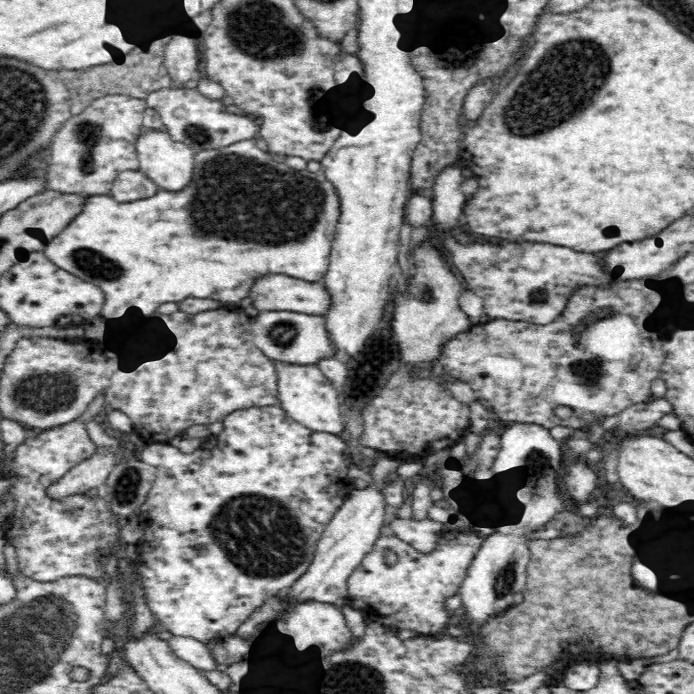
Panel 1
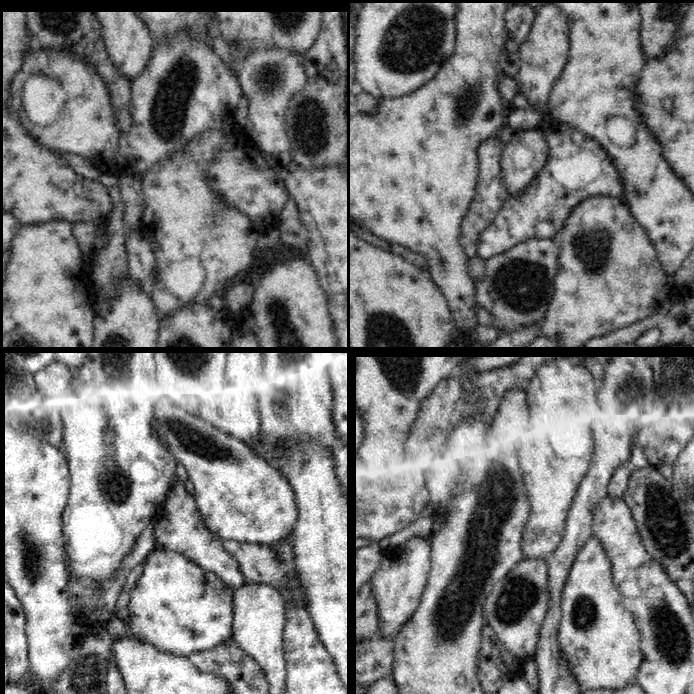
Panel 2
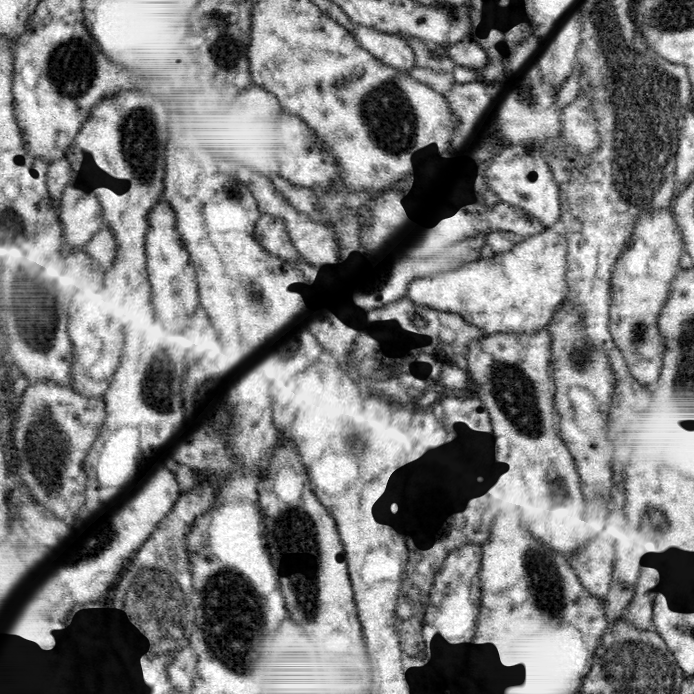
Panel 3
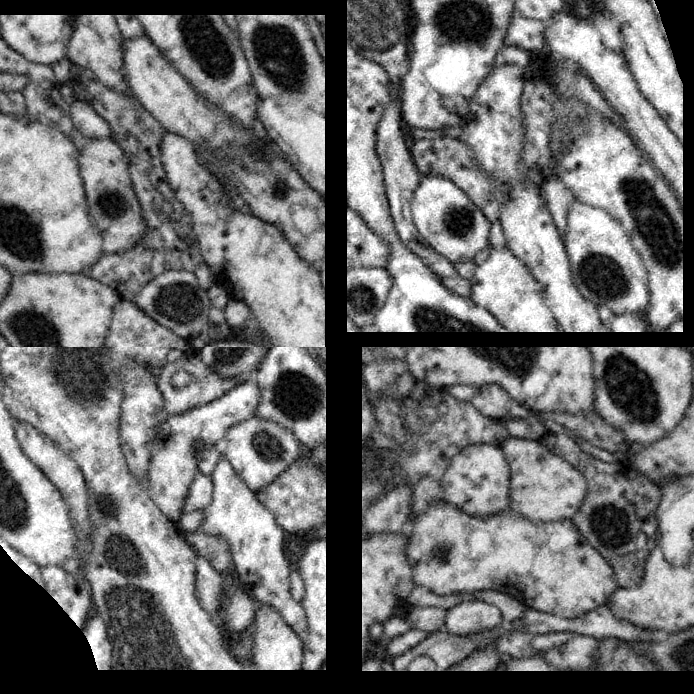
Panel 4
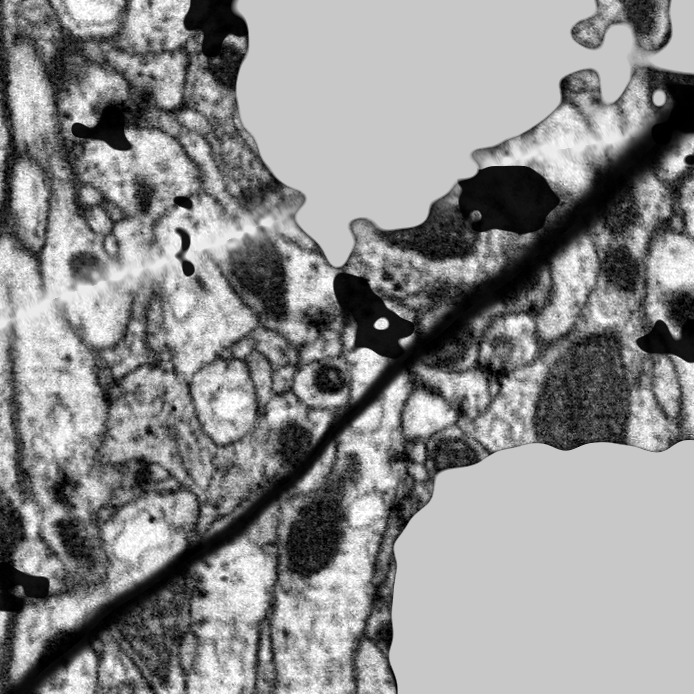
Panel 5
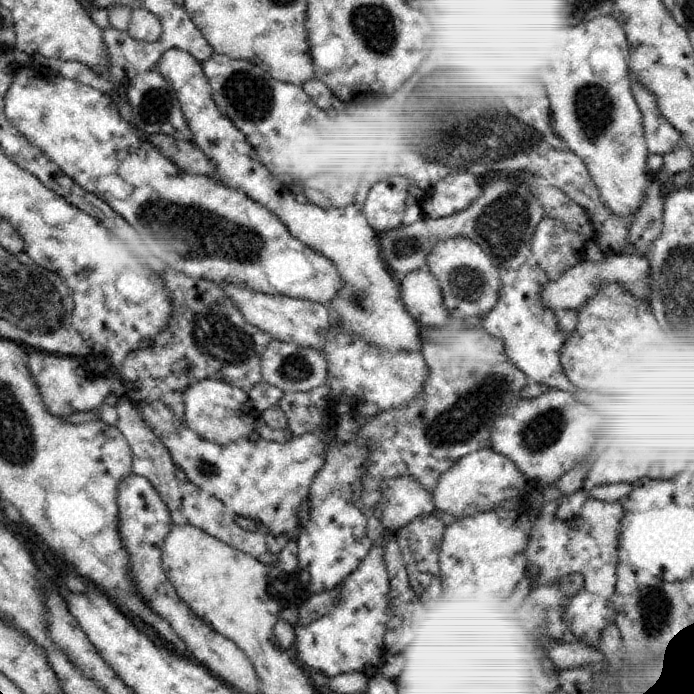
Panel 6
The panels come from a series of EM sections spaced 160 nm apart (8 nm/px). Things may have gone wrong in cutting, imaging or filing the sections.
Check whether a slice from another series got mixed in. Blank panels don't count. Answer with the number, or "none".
1

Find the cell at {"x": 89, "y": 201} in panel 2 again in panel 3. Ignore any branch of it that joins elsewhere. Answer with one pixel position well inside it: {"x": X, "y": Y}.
{"x": 374, "y": 119}

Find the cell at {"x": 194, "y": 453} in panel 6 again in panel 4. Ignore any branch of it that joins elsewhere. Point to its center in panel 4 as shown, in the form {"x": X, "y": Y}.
{"x": 503, "y": 286}

